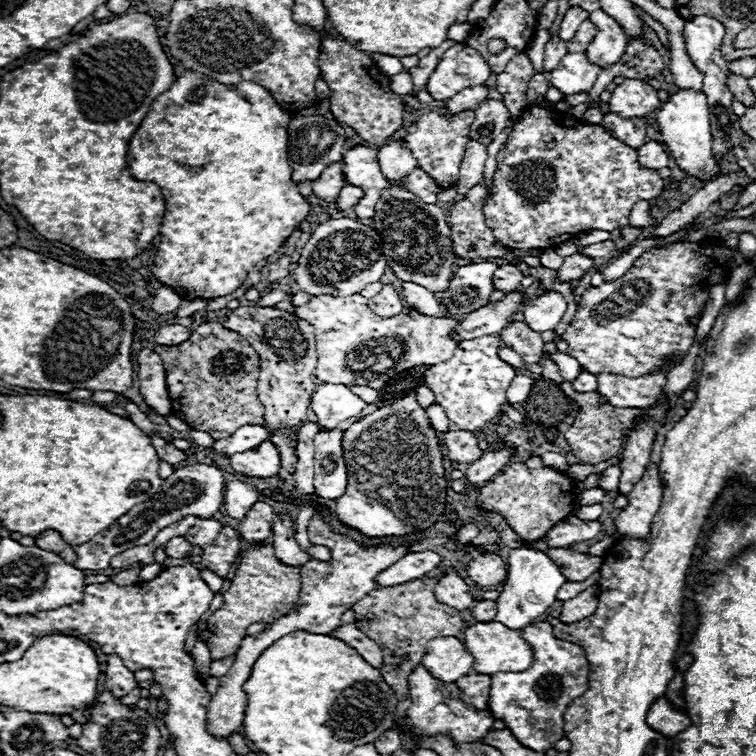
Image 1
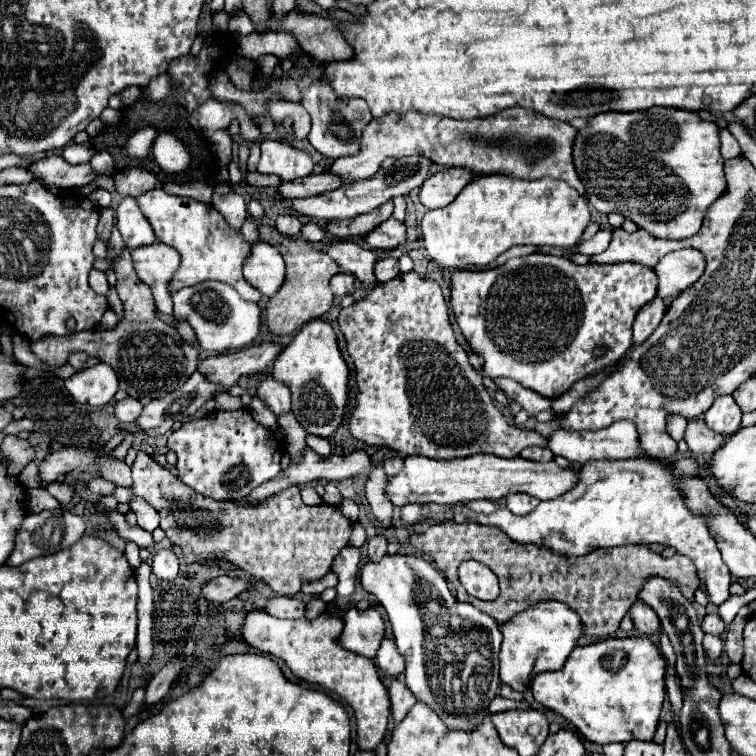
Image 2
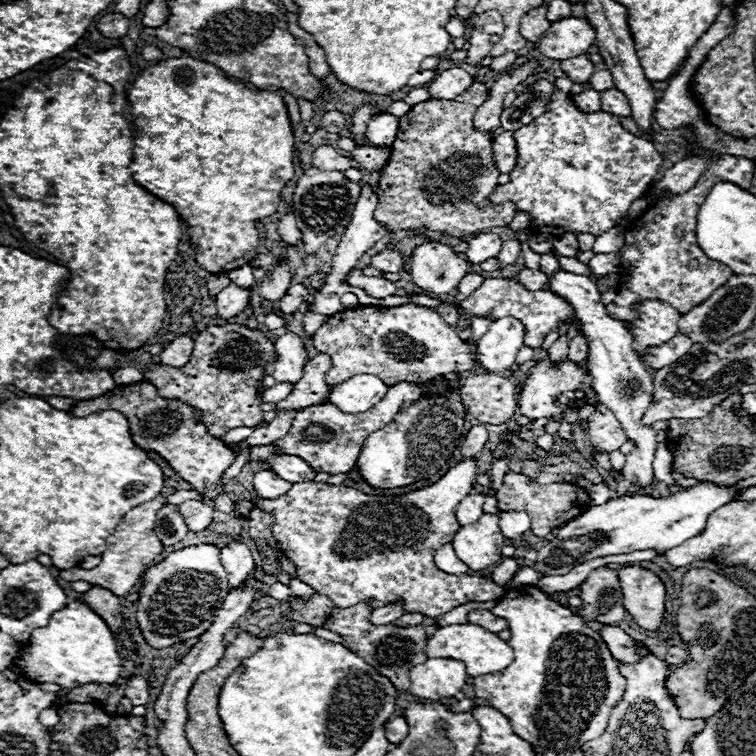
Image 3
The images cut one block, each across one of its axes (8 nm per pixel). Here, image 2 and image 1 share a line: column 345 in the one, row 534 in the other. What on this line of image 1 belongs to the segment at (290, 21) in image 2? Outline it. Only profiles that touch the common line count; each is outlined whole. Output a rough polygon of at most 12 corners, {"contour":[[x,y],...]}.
{"contour":[[44,530],[36,546],[60,554],[74,564],[76,554],[68,542],[54,530]]}

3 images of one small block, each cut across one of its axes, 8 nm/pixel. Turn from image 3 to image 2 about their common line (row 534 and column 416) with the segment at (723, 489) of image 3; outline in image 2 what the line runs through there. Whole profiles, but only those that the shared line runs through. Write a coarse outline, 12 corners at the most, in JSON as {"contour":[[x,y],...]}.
{"contour":[[384,554],[384,606],[406,684],[472,730],[498,692],[498,622],[424,558]]}

